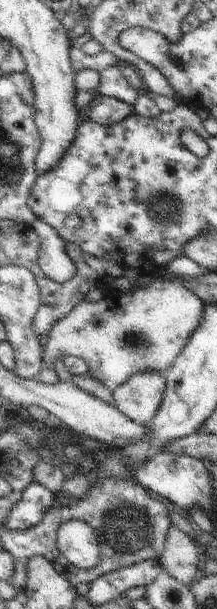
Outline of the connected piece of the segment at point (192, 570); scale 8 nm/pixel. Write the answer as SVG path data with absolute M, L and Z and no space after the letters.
M173 526L168 534L167 553L161 560L163 568L178 580L182 580L186 586L192 587L200 575L197 546L193 536L186 534L178 526Z

